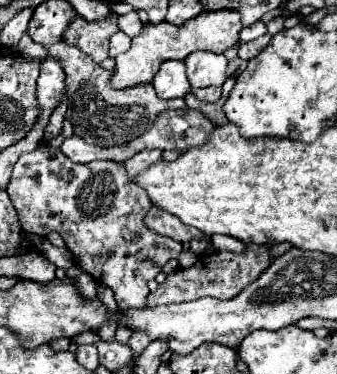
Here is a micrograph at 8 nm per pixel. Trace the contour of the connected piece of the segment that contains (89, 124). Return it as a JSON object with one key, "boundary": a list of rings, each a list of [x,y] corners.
{"boundary":[[[59,41],[45,49],[47,57],[57,59],[67,75],[67,95],[69,95],[67,119],[73,123],[75,135],[83,135],[87,143],[99,143],[101,147],[111,147],[113,143],[127,143],[149,131],[151,121],[155,121],[159,113],[167,109],[185,107],[185,99],[171,99],[171,101],[159,99],[149,83],[139,87],[129,87],[123,91],[113,89],[109,83],[111,71],[97,67],[97,63],[93,63],[91,57],[81,53],[75,45]]]}

